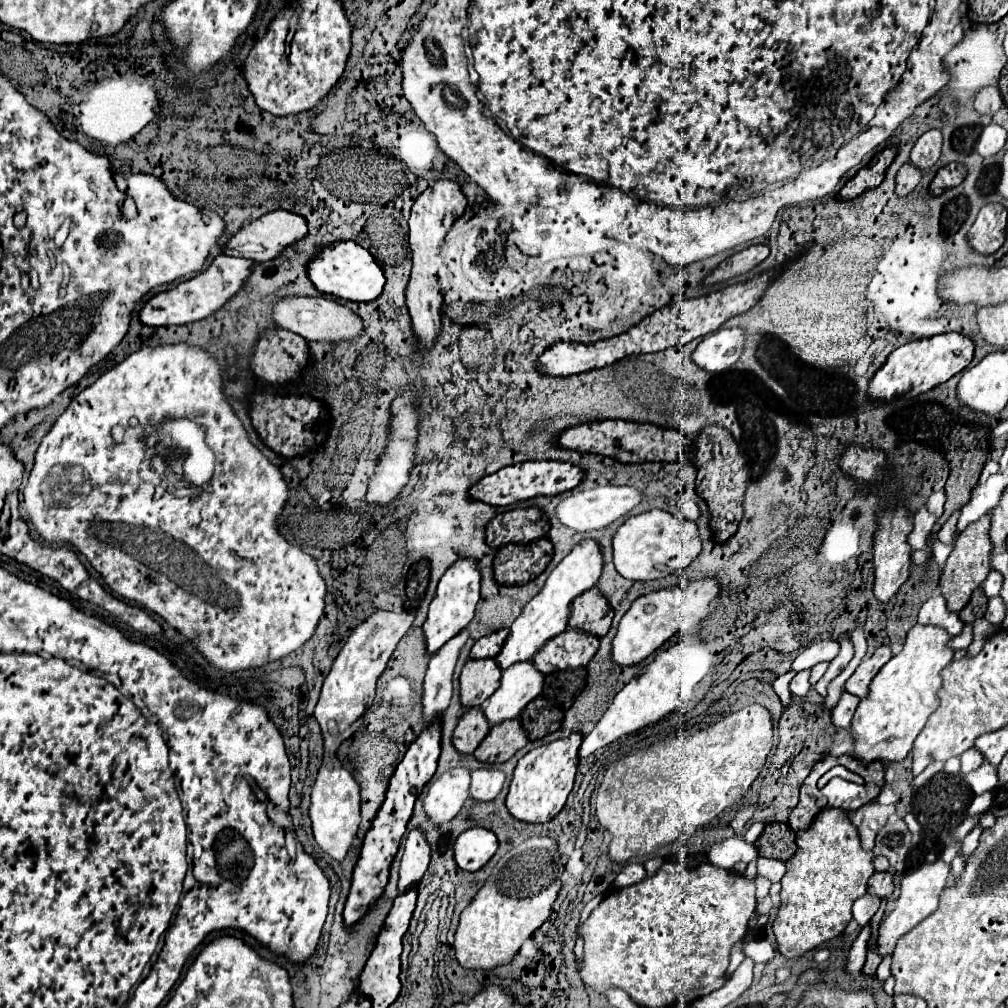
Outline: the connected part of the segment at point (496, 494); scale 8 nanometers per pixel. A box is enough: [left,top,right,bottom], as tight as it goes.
[469,462,583,506]

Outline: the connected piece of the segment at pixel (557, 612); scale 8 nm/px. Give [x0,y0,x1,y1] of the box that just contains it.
[495,540,603,670]

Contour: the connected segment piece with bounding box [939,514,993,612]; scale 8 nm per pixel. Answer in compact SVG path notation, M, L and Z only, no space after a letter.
M987 514L985 518L979 518L977 522L969 524L963 532L959 532L955 548L953 548L953 552L947 558L945 570L943 570L941 580L939 580L939 588L941 588L943 598L947 600L947 608L951 612L959 612L967 604L971 592L975 588L979 588L983 584L983 580L987 578L987 574L991 572L989 554L991 554L993 544L989 540L989 520L991 520L991 516Z

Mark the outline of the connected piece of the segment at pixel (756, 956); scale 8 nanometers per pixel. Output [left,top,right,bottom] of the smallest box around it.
[741,940,773,964]

